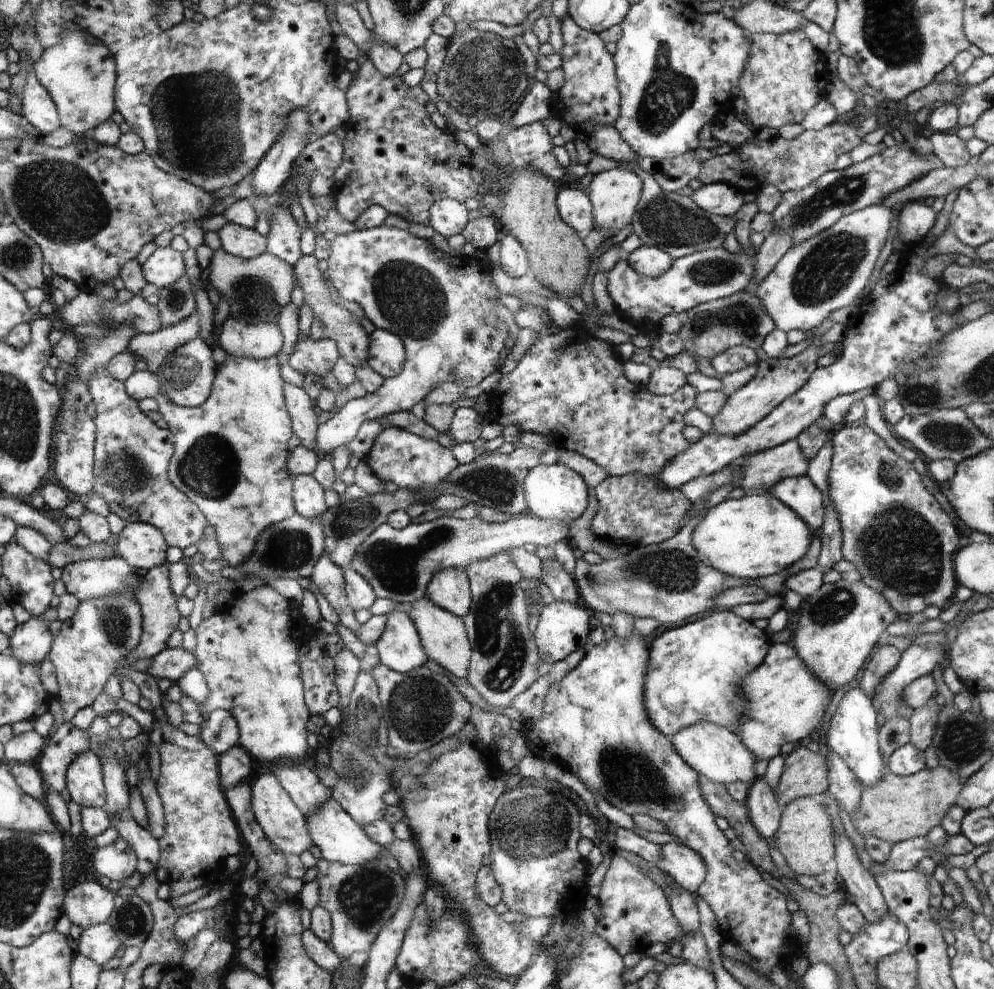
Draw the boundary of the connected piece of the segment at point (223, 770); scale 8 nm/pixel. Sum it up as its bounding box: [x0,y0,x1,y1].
[218,744,257,788]

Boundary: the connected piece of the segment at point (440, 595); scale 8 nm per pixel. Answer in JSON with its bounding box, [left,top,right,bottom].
[426,568,472,618]

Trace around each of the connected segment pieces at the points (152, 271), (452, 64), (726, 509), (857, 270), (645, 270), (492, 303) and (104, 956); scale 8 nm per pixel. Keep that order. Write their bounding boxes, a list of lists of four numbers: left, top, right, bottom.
[[141,245,185,289],[437,28,528,121],[691,491,814,581],[754,206,892,334],[624,244,674,278],[314,225,508,457],[75,922,121,966]]

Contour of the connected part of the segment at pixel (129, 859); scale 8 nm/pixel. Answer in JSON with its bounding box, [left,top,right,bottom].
[93,837,137,882]

